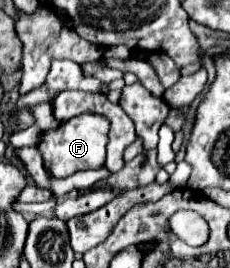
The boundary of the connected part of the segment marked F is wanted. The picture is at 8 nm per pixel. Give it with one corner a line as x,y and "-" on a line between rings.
81,113
77,117
71,117
55,131
45,131
39,141
39,151
43,157
43,165
49,169
53,177
67,177
81,169
103,167
107,143
109,143
109,121
101,115

